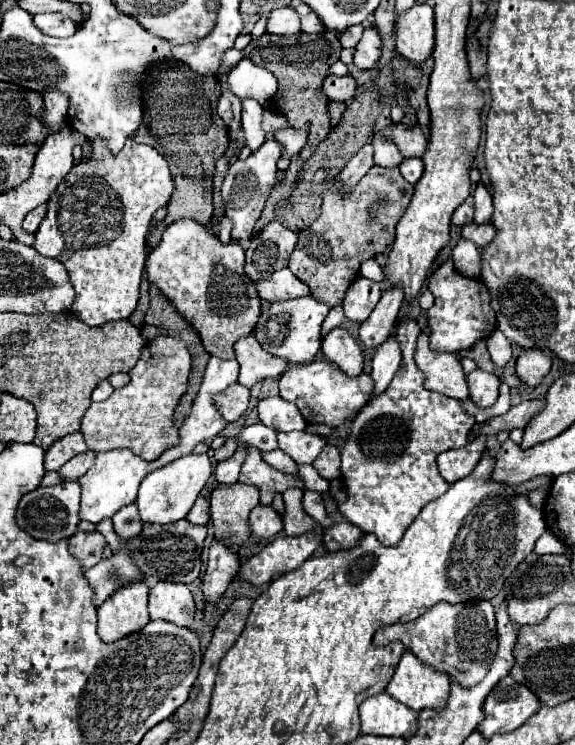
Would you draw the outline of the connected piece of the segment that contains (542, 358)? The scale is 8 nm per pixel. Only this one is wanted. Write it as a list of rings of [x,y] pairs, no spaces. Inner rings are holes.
[[[531,348],[517,358],[517,376],[529,388],[537,388],[549,374],[549,370],[551,370],[551,358],[543,350]]]

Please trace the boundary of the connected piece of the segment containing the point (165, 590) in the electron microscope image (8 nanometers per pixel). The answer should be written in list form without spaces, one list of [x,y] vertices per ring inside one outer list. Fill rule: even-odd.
[[[157,582],[149,592],[151,620],[167,620],[175,626],[191,626],[195,616],[193,594],[187,584]]]

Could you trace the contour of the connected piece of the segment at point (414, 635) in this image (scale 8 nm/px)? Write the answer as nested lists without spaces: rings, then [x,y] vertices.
[[[489,600],[465,604],[435,604],[419,620],[385,626],[375,632],[373,644],[387,646],[391,642],[403,642],[409,652],[413,652],[423,664],[433,666],[433,670],[447,674],[451,680],[457,680],[463,688],[479,684],[491,660],[495,658],[497,632],[495,632],[495,608]]]

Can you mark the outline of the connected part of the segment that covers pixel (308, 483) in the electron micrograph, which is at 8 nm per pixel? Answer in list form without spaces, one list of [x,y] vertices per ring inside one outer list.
[[[299,466],[299,470],[301,470],[301,480],[305,484],[305,490],[313,490],[319,494],[329,492],[329,482],[323,480],[313,466]]]

